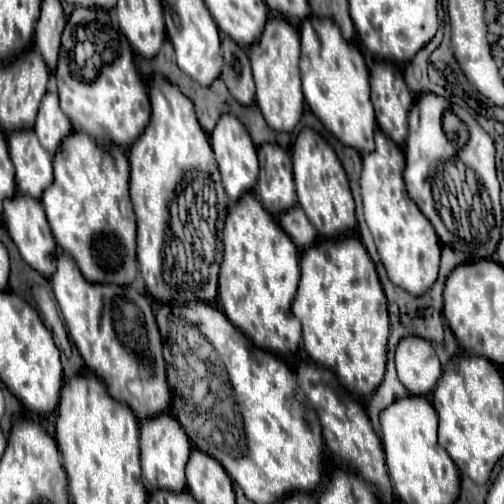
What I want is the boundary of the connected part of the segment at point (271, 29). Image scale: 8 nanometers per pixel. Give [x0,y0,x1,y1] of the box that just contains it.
[249,17,305,131]

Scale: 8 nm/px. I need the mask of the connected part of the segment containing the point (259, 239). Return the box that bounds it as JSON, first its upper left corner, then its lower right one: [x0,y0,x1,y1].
[219,193,301,355]

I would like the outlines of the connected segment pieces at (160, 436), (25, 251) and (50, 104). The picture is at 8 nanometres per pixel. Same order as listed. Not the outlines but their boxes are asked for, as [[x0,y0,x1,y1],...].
[[141,413,191,491],[3,191,57,277],[33,91,71,155]]

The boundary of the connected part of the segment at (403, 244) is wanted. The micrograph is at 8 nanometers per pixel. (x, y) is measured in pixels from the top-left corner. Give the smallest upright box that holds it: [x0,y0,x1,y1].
[361,129,441,293]

